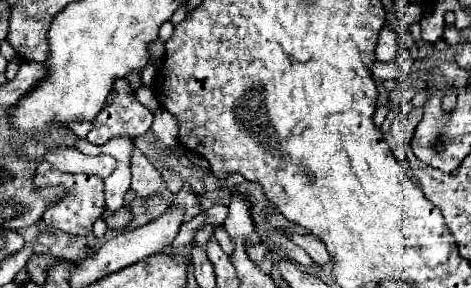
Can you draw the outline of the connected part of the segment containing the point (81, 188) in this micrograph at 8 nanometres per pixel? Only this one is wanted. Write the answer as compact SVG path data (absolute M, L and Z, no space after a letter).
M46 160L40 162L38 166L38 172L36 172L36 178L34 178L36 186L42 188L42 186L66 186L66 190L70 192L68 198L62 198L62 202L50 206L46 210L46 214L42 216L44 224L54 228L54 230L62 230L62 232L68 232L68 234L80 234L80 236L86 236L90 238L90 246L96 246L96 236L92 232L92 226L94 222L100 218L102 210L104 210L104 190L102 190L102 178L98 176L90 176L90 174L66 174L66 172L60 172L56 170L54 166L50 166Z

